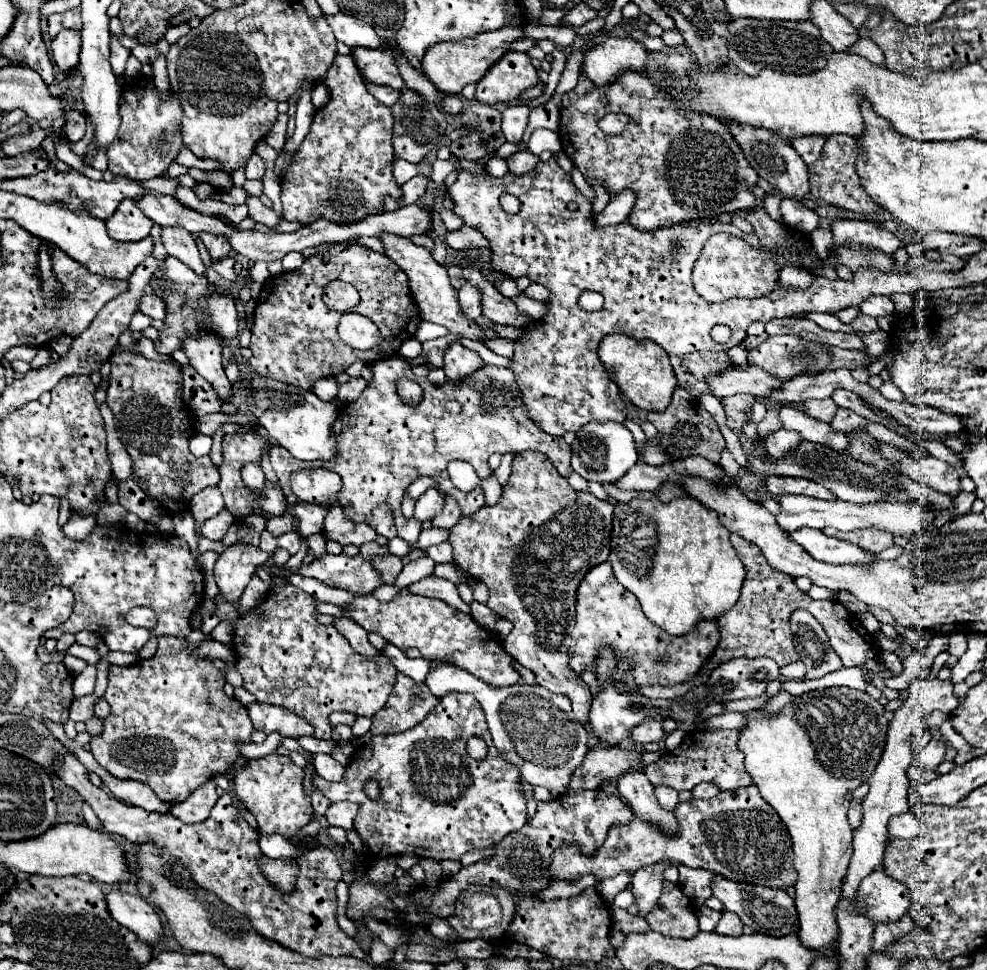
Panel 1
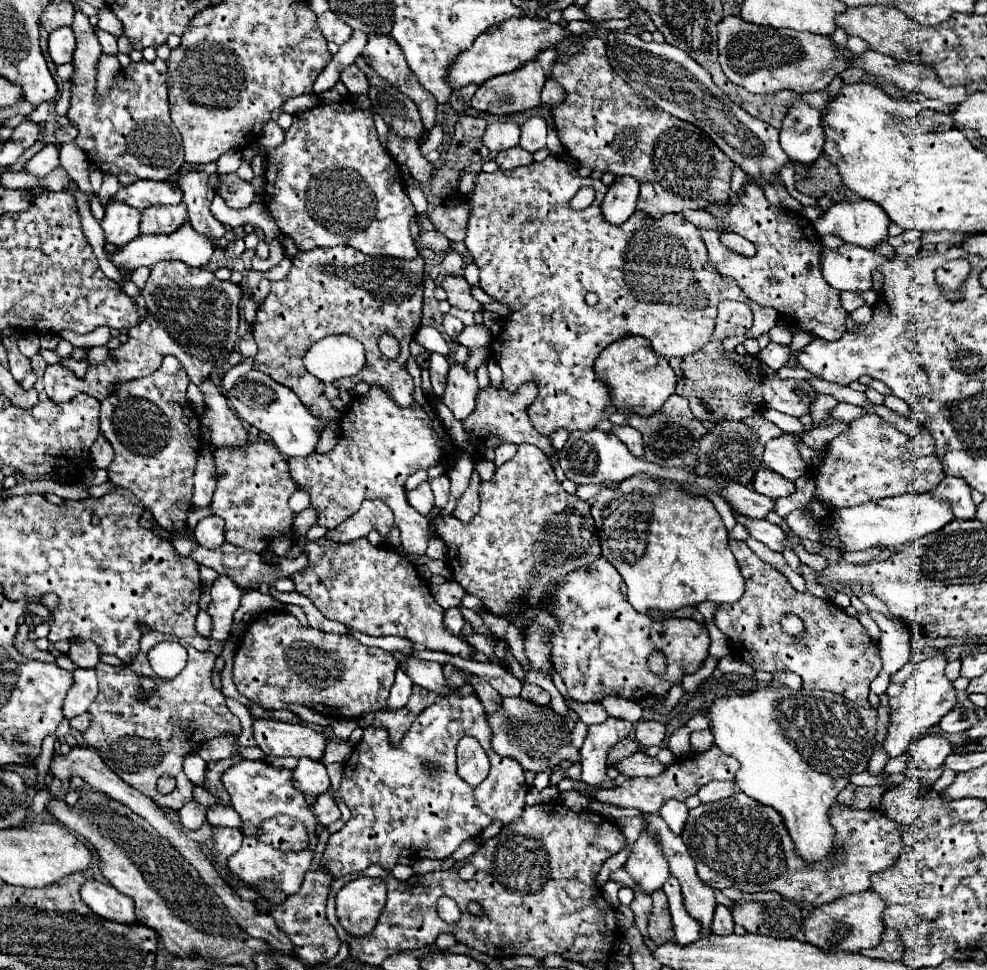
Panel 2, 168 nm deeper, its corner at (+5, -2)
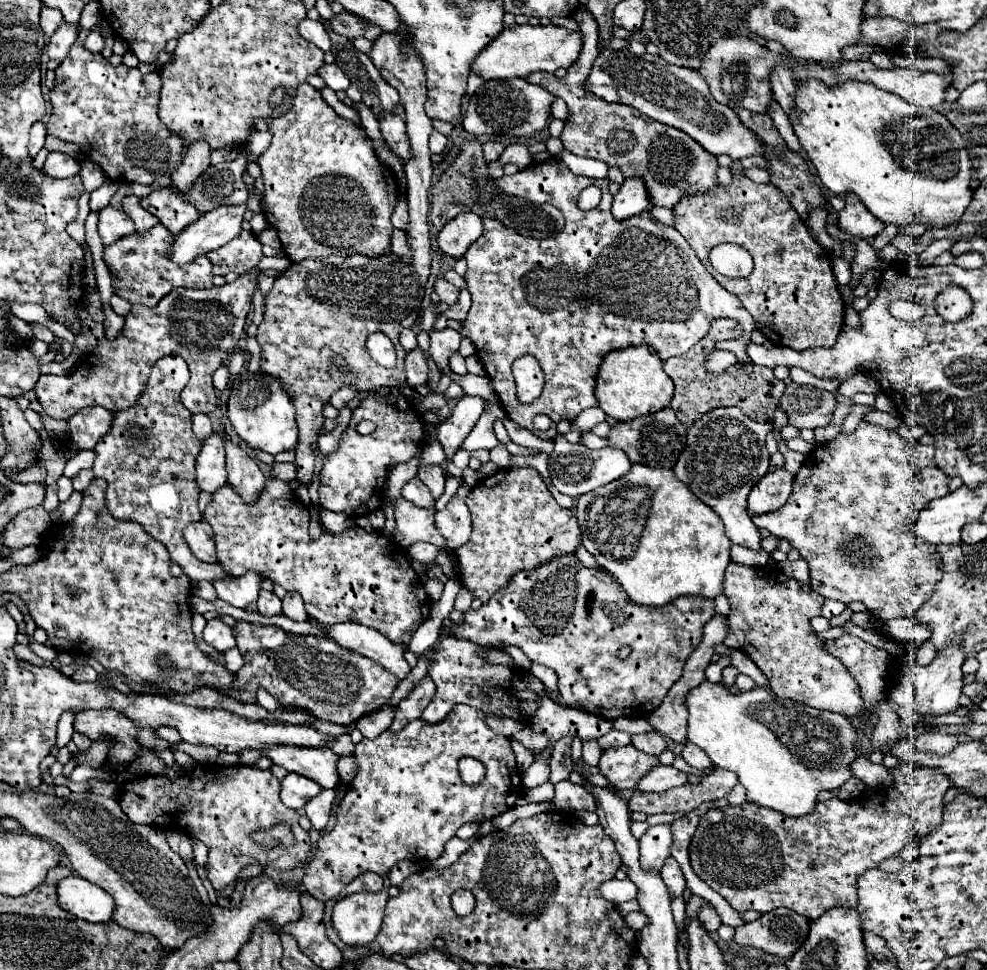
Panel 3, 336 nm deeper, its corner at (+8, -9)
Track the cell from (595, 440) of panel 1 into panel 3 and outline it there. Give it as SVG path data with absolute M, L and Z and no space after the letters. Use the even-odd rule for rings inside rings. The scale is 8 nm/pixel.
M557 437L555 439L555 449L549 455L549 471L551 471L551 477L553 477L553 485L561 493L577 499L583 493L589 493L599 485L607 485L607 483L627 475L627 471L631 471L631 461L627 459L627 455L623 451L613 449L613 447L589 449L583 443L571 445L563 437Z

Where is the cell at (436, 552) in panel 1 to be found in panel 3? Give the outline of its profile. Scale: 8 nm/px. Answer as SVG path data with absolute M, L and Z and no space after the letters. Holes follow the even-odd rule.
M415 543L409 547L409 551L411 551L413 559L419 559L425 565L429 565L437 559L437 547L431 543Z

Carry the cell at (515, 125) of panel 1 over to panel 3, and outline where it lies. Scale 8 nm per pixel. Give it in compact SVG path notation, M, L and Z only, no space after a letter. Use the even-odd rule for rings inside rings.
M487 141L487 143L483 143L483 157L485 157L485 161L495 161L495 159L499 159L499 155L503 153L503 145L501 143L497 143L497 141Z

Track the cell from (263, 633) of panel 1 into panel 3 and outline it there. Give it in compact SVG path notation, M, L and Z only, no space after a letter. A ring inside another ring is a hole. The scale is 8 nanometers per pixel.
M237 621L235 629L239 633L237 647L243 655L243 667L235 673L235 683L229 691L241 703L257 703L257 689L263 687L283 707L305 709L317 719L351 725L387 703L399 683L379 663L339 647L329 637L287 635L281 627L263 627L245 621Z

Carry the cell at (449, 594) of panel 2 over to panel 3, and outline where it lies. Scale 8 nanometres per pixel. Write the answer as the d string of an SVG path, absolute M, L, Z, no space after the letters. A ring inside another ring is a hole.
M463 587L463 589L459 591L457 599L455 599L455 609L459 609L459 611L467 611L467 609L471 607L471 601L473 601L473 595Z

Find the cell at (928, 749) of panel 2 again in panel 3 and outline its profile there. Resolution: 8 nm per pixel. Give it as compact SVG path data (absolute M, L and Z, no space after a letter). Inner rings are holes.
M921 733L919 737L913 739L917 751L931 751L937 755L947 755L957 743L959 743L957 735L949 733Z

